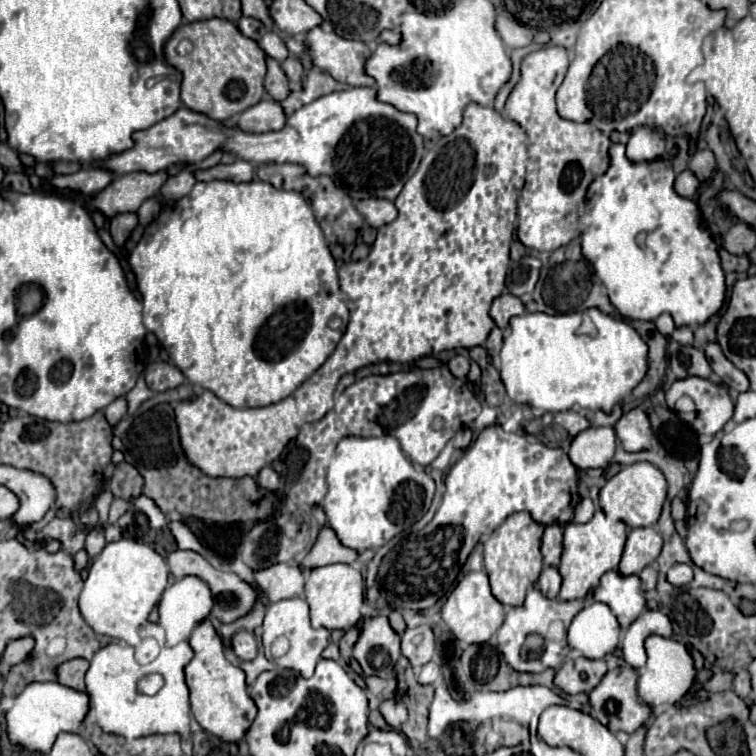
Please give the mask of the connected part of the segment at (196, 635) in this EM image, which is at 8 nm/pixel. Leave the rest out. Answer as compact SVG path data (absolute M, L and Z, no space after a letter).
M206 619L206 623L198 623L198 627L192 631L190 647L194 649L194 659L190 661L190 675L186 675L186 685L190 689L192 715L204 731L218 735L218 739L230 743L232 747L240 747L246 739L250 723L256 719L256 707L248 695L244 671L226 659L222 639L218 639L210 619Z

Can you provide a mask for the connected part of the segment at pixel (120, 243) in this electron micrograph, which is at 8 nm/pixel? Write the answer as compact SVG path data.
M120 213L110 221L110 235L116 247L124 247L130 233L138 225L138 215L136 213Z

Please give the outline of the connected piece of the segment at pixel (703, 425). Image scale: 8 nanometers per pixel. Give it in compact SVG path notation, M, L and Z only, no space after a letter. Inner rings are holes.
M696 375L686 379L676 379L666 391L666 405L674 409L676 401L684 395L692 397L696 409L692 413L682 413L684 421L698 433L716 435L734 413L734 401L728 395L724 385L718 385L710 379L698 379Z

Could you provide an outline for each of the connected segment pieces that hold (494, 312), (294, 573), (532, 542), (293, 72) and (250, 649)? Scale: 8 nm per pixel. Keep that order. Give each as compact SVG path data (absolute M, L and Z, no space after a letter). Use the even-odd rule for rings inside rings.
M510 293L500 295L498 299L494 299L492 307L490 307L490 317L494 319L496 327L506 329L508 327L508 319L514 315L524 315L526 309L522 305L522 301Z
M276 563L274 567L254 571L254 579L268 601L288 599L304 589L304 573L294 563Z
M528 511L512 513L486 541L484 541L484 567L490 577L494 597L504 605L522 605L526 591L538 581L542 573L542 531L544 525L534 523Z
M288 57L288 59L282 63L282 69L284 69L284 73L288 75L290 81L300 81L302 75L304 75L302 63L300 63L298 59L294 59L294 57Z
M240 631L232 637L232 649L242 661L252 661L258 655L258 645L252 633Z

